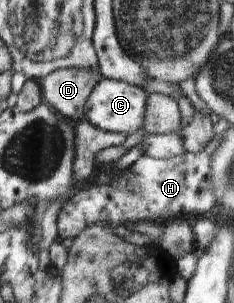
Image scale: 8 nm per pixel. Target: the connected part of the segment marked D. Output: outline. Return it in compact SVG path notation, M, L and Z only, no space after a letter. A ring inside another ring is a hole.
M58 69L39 81L43 103L50 104L74 123L83 120L89 96L101 78L99 70Z

